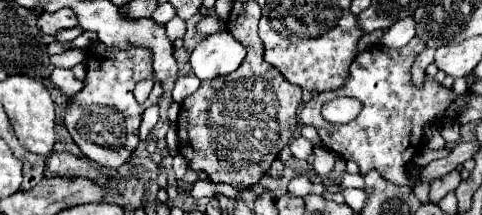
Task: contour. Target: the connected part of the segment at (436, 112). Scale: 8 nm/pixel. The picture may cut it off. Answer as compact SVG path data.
M412 38L412 42L404 48L386 48L386 46L378 46L378 48L370 48L364 50L362 54L358 54L350 66L348 72L348 80L344 82L344 86L340 86L338 90L334 90L336 96L354 96L362 102L362 112L348 124L330 124L322 118L320 108L322 106L304 106L300 112L300 122L302 124L310 124L316 128L322 144L336 152L338 156L342 156L344 160L352 160L358 164L358 172L364 176L370 170L380 172L388 182L396 184L396 186L414 186L414 180L406 174L406 164L422 150L424 146L424 128L428 124L436 124L442 118L456 118L458 112L464 108L466 96L454 96L454 92L450 88L442 88L434 78L426 78L422 88L416 88L410 80L410 66L416 58L418 52L422 52L426 46L422 46L420 38Z

